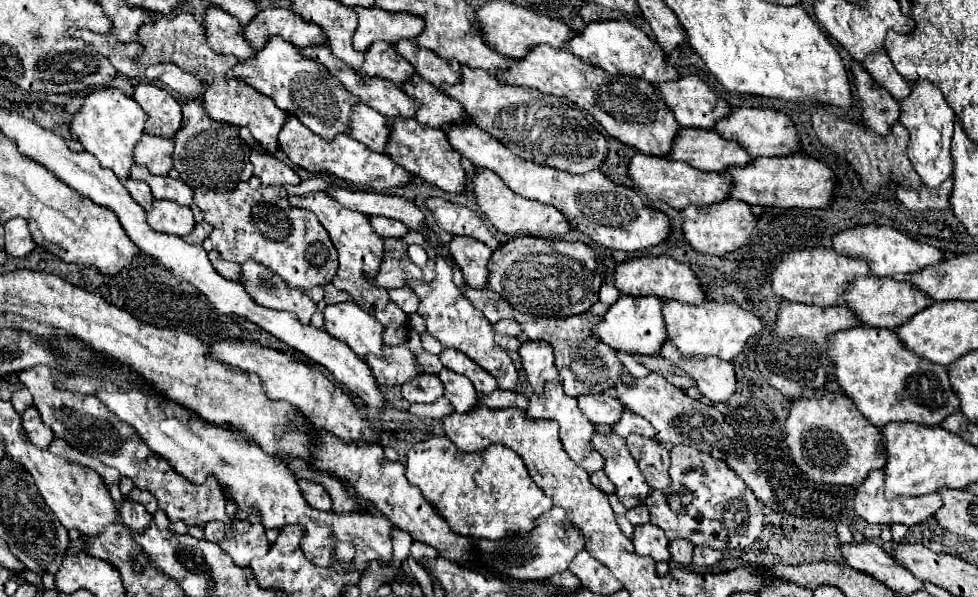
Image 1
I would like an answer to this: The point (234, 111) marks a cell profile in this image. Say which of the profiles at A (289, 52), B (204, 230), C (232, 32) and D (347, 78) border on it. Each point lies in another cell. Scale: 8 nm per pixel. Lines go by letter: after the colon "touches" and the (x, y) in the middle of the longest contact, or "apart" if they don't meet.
A: touches (257, 90)
B: apart
C: touches (212, 48)
D: apart

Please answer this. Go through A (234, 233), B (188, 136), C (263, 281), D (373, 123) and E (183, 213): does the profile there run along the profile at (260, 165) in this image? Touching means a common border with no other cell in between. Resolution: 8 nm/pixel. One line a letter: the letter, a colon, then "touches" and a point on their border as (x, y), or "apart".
A: touches (266, 184)
B: touches (251, 162)
C: apart
D: apart
E: apart

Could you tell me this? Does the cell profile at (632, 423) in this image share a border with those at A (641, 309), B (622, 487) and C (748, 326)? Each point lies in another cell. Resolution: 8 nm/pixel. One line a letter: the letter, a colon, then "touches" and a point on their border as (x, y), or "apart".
A: apart
B: touches (618, 434)
C: apart

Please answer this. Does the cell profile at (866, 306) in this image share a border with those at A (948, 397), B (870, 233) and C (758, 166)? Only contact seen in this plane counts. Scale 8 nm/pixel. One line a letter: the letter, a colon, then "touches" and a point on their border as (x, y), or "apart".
A: touches (878, 327)
B: touches (888, 277)
C: apart

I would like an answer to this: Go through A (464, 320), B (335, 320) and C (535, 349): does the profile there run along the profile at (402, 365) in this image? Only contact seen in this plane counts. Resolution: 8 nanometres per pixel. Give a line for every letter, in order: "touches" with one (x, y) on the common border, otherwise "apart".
A: apart
B: touches (374, 354)
C: apart

